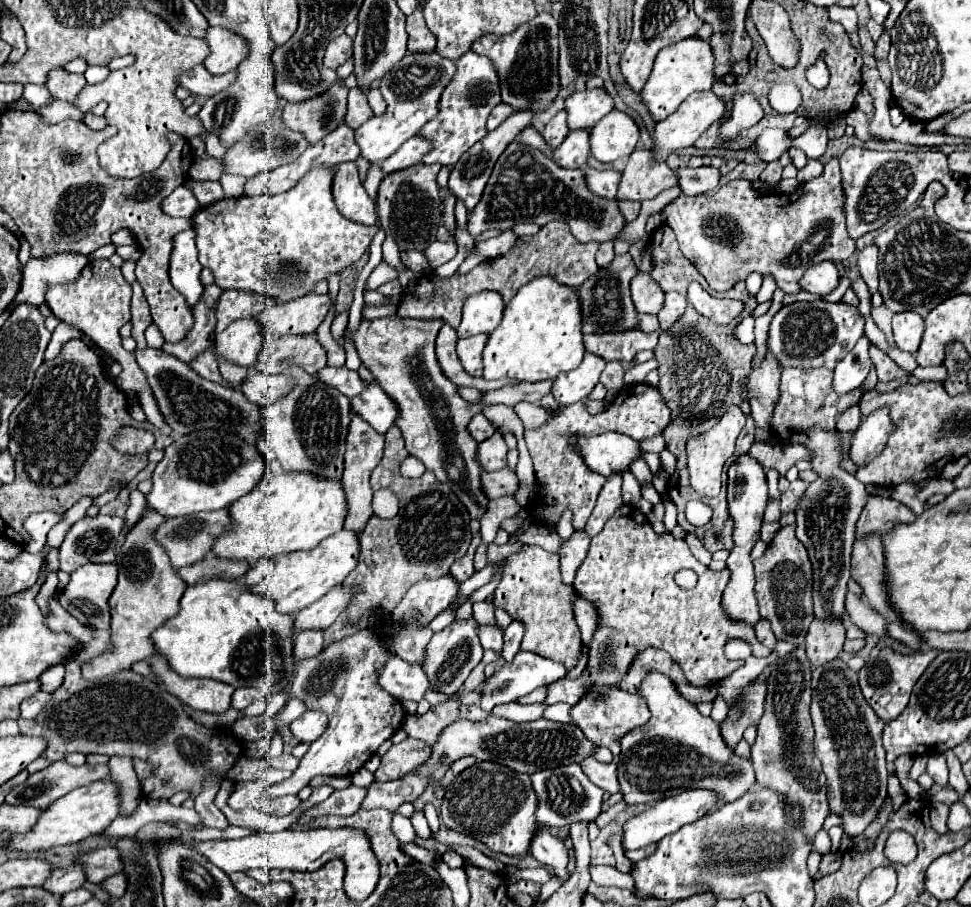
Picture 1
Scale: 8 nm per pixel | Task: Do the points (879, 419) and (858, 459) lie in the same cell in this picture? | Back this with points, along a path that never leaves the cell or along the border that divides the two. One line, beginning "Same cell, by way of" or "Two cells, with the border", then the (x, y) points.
Same cell, by way of (862, 439)

